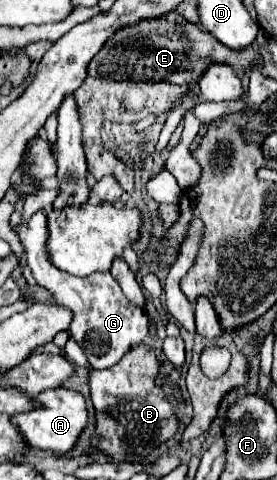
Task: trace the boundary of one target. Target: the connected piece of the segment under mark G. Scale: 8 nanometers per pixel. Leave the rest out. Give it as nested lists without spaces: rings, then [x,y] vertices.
[[[43,211],[33,213],[27,225],[17,227],[17,233],[27,249],[27,264],[35,281],[53,293],[51,297],[53,303],[73,309],[75,317],[69,327],[69,333],[77,341],[77,345],[85,351],[87,359],[95,369],[107,369],[115,365],[129,349],[143,343],[143,339],[147,337],[147,315],[139,307],[125,301],[125,295],[121,293],[121,289],[117,289],[117,281],[113,281],[111,273],[93,273],[89,277],[75,277],[53,265],[53,261],[47,255],[49,229],[47,215]]]

